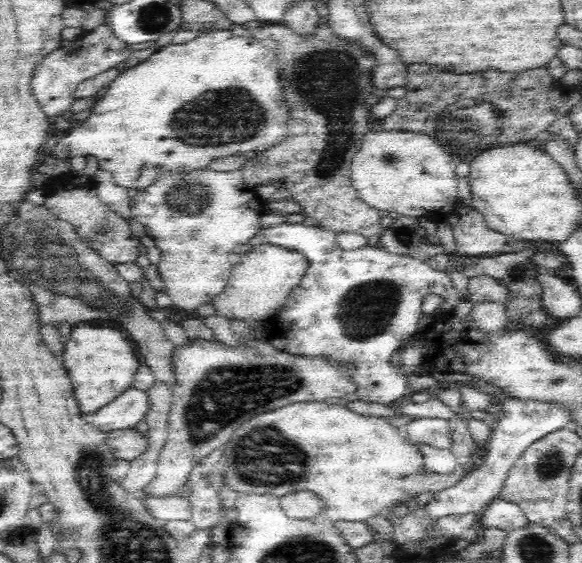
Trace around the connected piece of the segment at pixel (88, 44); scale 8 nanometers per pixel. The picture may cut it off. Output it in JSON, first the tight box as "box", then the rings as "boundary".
{"box":[30,21,132,121],"boundary":[[[103,21],[95,29],[84,31],[79,37],[59,45],[55,51],[45,55],[45,59],[41,59],[37,67],[33,67],[30,81],[31,92],[48,119],[52,121],[56,115],[68,116],[79,83],[125,61],[132,52],[127,46],[127,43],[114,36],[111,28]]]}

